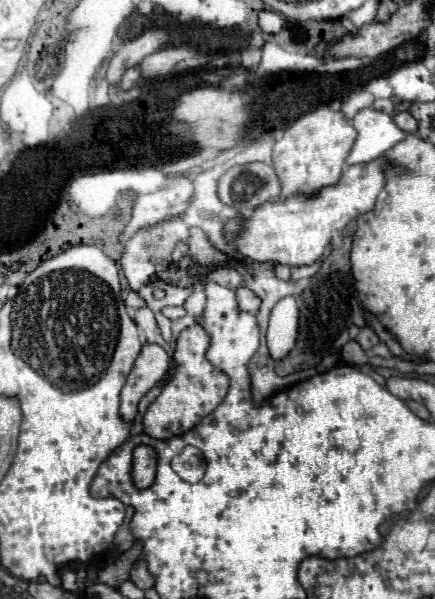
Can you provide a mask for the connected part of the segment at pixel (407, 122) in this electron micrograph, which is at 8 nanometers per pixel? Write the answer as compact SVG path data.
M399 112L399 114L393 116L393 120L395 120L395 124L399 124L399 128L403 128L403 132L407 132L407 134L415 134L417 132L419 124L409 112Z

